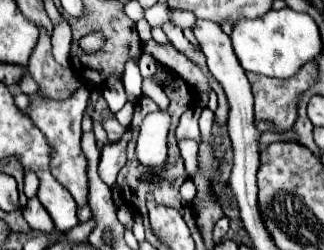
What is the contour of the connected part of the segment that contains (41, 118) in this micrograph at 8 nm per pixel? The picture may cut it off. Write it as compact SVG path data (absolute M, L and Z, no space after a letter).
M80 87L70 99L64 101L54 101L54 99L42 99L40 95L28 95L30 97L30 107L28 107L28 117L34 121L34 125L48 137L48 141L52 141L56 153L52 157L50 169L52 175L72 193L72 197L76 199L78 205L86 203L86 195L88 195L88 181L86 181L86 159L82 155L80 149L80 123L82 123L82 113L86 109L86 101L88 101L90 91L86 87Z

